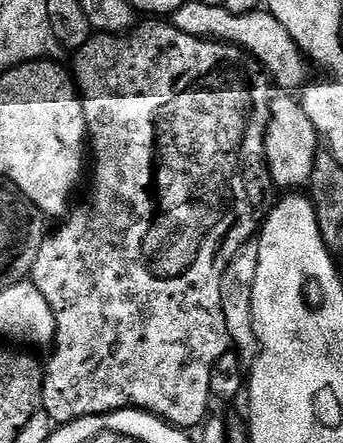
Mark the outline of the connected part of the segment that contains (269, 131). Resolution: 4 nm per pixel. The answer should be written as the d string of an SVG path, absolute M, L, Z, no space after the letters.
M289 94L276 95L271 102L271 111L269 114L269 124L263 130L265 134L265 157L267 166L270 170L270 176L274 185L281 190L301 190L308 185L311 178L311 170L315 170L315 158L319 155L319 133L311 122L309 112L302 104L300 99L289 97Z

